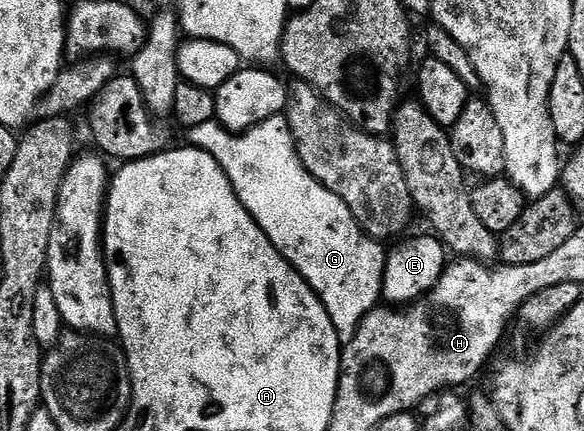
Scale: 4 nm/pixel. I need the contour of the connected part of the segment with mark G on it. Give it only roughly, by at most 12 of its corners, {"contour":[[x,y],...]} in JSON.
{"contour":[[285,116],[188,144],[327,307],[343,343],[387,249],[303,167]]}

